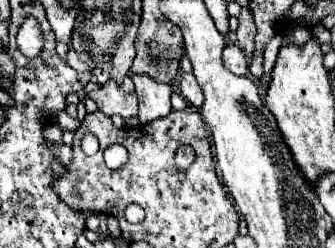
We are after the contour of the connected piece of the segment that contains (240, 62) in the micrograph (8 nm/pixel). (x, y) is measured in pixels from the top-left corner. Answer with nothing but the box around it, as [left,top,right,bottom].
[224,45,248,75]

